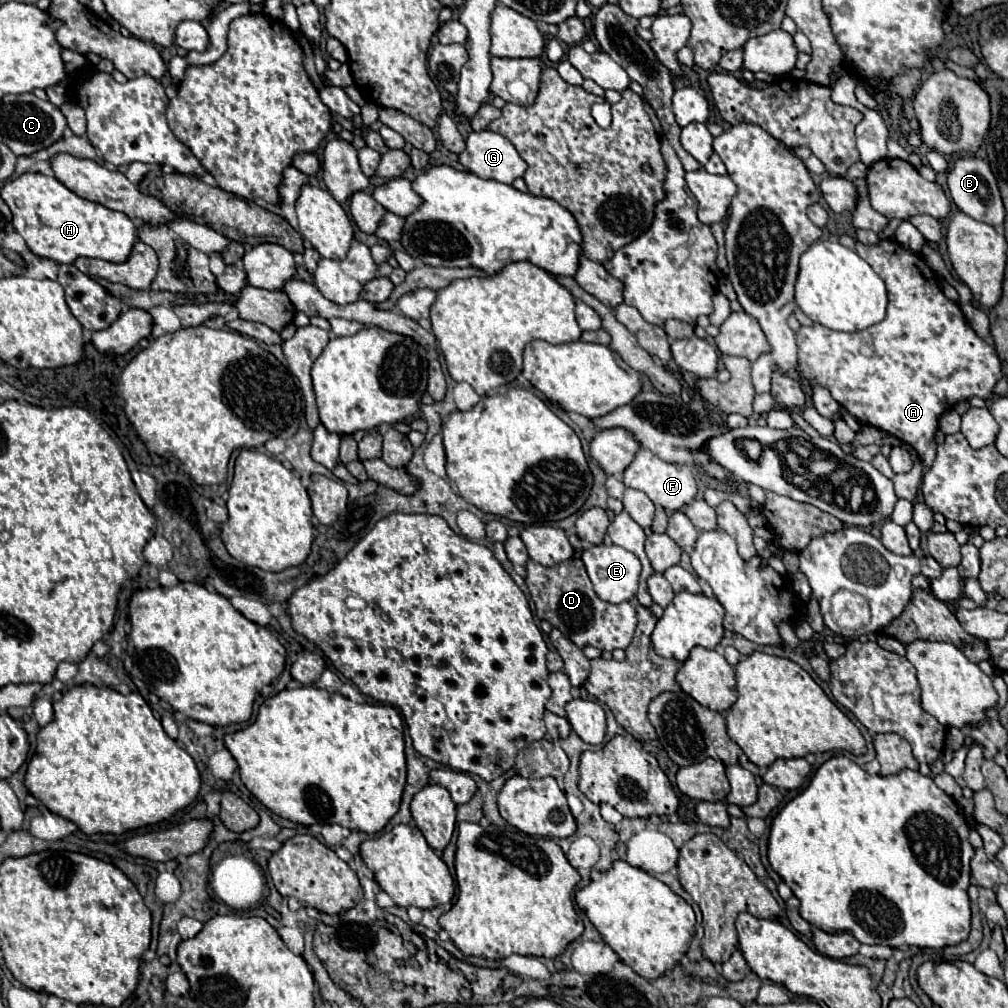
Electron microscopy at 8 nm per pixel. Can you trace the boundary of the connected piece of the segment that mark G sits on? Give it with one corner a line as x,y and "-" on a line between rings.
479,131
479,133
471,133
467,137
467,147
465,151
459,153
459,163
475,173
477,177
481,179
493,179
493,181
499,181
499,183
513,183
513,179
517,177
523,177
525,169
527,169
527,163
521,159
521,155
515,151
515,147
511,145
509,139
505,139
503,135
495,133
495,131

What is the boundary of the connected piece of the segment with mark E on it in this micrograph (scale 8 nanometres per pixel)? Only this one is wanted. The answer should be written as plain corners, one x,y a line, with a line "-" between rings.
593,545
583,551
581,559
585,563
585,569
587,569
587,575
593,583
595,593
603,601
619,605
619,603
635,597
639,575
641,575
641,563
631,551
625,551
623,547
617,547
617,545

